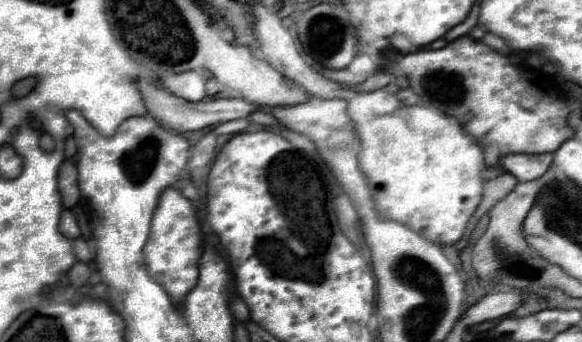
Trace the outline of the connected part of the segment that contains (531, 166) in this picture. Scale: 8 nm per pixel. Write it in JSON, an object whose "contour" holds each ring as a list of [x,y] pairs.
{"contour":[[[552,153],[542,155],[510,155],[502,161],[502,167],[512,173],[518,181],[534,181],[542,177],[552,163]]]}

